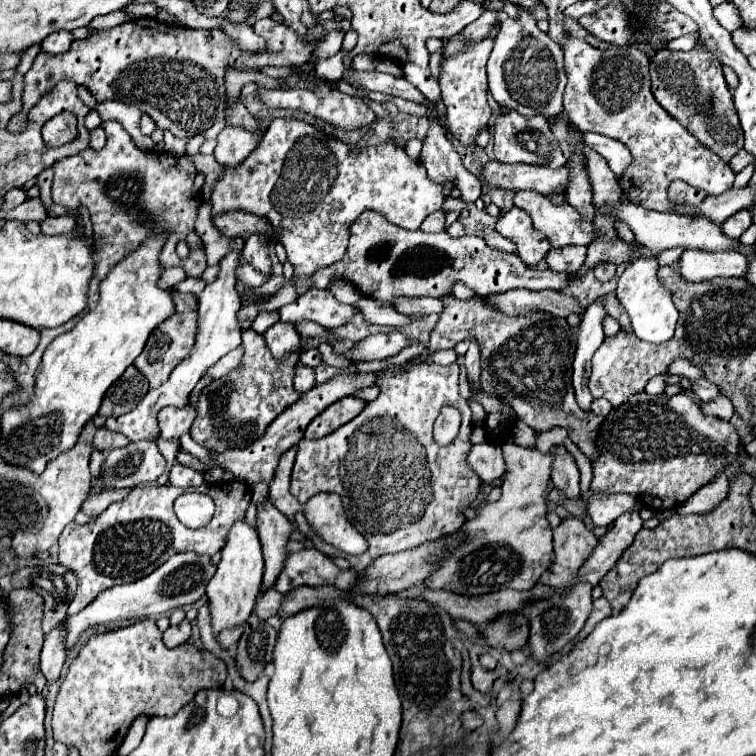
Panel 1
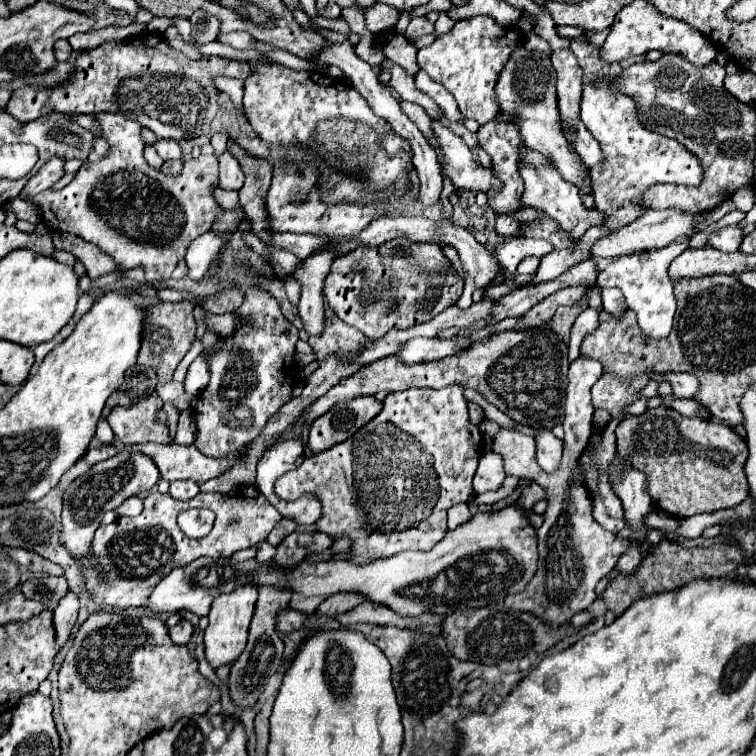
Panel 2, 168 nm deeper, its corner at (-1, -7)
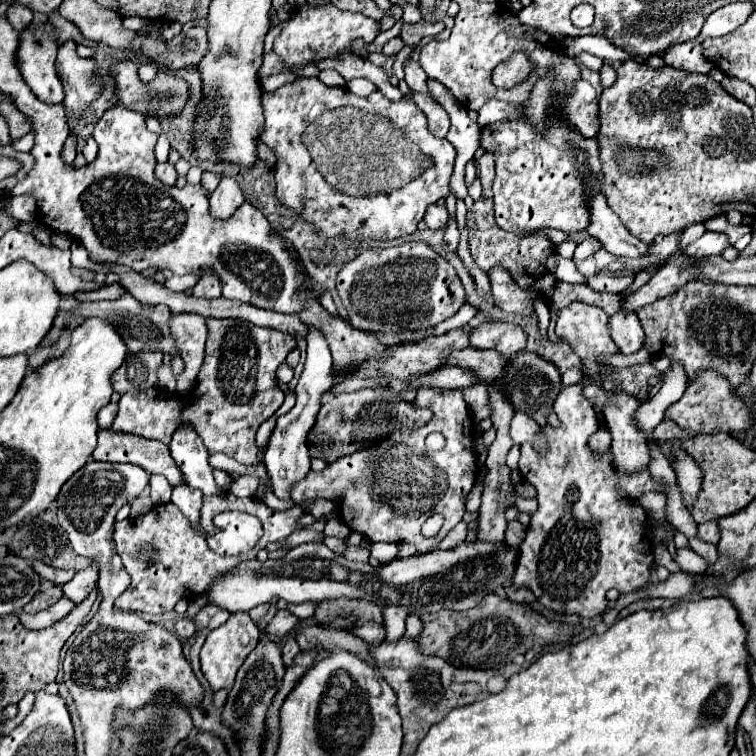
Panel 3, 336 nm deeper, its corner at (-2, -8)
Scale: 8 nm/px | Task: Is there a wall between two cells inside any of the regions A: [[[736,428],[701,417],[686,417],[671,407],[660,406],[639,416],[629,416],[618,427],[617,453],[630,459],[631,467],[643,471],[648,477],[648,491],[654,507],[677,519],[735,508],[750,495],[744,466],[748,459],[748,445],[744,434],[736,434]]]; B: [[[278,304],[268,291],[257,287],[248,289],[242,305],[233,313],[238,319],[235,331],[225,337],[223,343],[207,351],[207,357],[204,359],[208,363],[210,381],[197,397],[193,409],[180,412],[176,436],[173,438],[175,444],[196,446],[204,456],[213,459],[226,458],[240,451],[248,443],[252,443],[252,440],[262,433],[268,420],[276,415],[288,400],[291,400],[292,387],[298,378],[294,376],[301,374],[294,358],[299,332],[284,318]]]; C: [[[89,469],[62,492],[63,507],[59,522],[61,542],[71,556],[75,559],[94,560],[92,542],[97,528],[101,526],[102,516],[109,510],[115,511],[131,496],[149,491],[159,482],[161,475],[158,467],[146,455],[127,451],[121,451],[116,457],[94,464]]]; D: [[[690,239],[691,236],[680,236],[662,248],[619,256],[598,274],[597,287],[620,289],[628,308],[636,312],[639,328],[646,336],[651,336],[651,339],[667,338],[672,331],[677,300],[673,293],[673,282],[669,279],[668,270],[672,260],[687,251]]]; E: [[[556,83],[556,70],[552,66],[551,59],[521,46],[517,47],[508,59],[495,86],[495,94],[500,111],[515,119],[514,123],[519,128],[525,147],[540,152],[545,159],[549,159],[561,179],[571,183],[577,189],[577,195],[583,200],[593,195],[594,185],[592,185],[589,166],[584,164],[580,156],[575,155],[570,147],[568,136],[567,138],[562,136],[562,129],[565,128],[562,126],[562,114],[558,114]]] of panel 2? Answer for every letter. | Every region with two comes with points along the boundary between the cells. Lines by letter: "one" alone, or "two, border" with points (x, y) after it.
A: one
B: two, border (192, 410), (192, 418), (196, 430), (193, 444)
C: one
D: one
E: one

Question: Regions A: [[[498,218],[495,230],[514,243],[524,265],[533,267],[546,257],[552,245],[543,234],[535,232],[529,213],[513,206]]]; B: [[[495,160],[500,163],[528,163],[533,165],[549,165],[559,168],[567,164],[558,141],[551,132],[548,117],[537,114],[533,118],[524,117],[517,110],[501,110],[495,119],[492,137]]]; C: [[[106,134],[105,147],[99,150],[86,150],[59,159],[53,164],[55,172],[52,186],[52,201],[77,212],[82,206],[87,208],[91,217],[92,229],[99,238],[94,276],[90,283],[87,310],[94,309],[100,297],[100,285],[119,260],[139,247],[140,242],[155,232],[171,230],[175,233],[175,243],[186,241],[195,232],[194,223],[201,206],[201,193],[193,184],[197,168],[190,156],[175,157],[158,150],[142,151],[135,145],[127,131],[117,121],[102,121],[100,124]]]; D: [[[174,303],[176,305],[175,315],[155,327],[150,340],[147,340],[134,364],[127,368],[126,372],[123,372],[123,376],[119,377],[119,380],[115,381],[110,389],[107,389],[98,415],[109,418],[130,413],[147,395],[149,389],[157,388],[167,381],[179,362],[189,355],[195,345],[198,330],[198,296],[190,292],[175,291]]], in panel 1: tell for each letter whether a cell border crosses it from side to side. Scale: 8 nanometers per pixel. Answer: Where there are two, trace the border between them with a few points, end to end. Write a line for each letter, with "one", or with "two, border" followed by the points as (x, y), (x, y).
A: one
B: one
C: one
D: two, border (134, 364), (146, 378), (150, 388)

